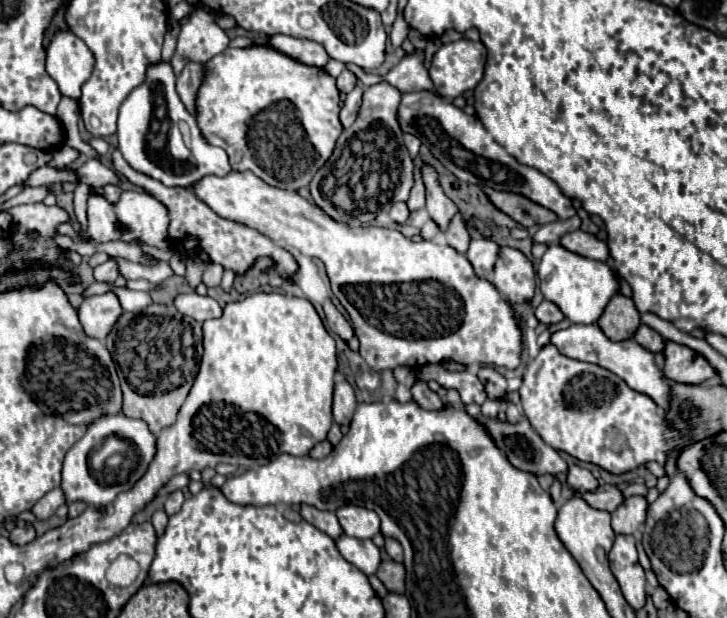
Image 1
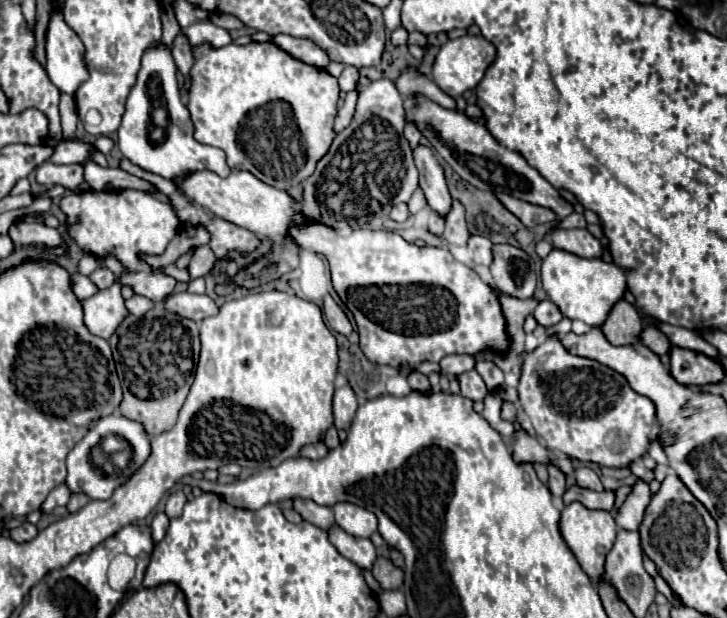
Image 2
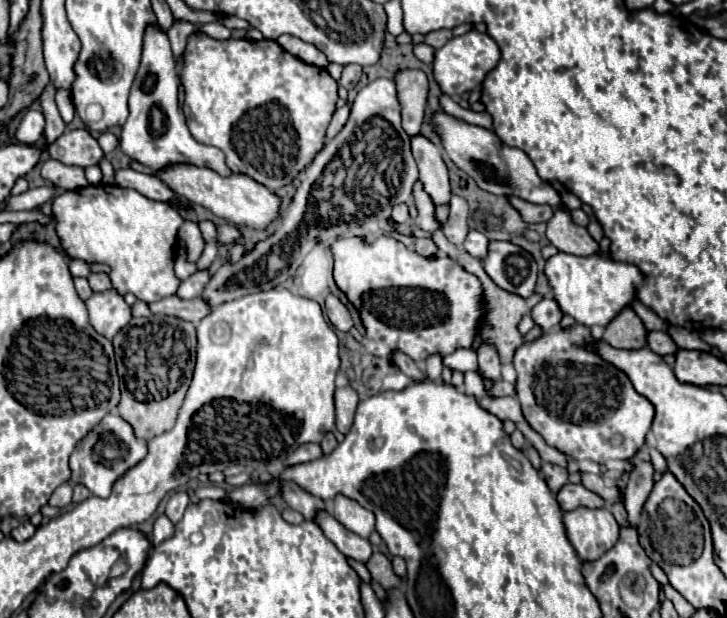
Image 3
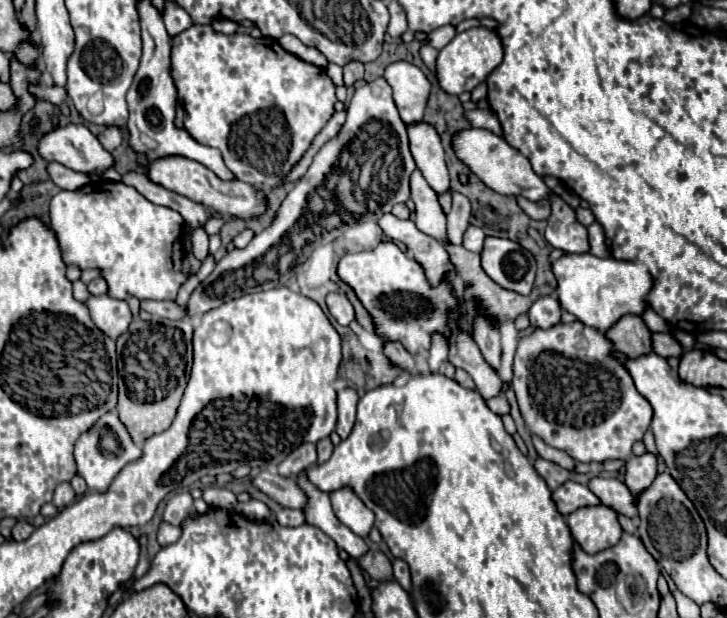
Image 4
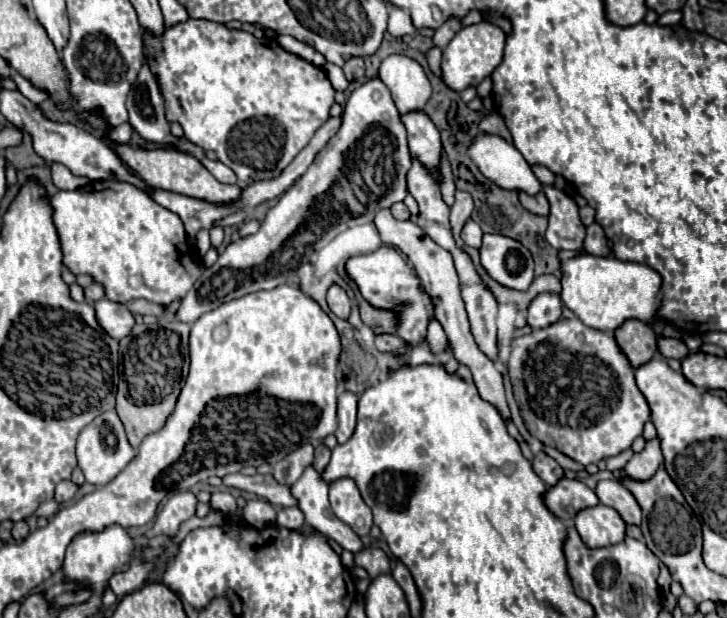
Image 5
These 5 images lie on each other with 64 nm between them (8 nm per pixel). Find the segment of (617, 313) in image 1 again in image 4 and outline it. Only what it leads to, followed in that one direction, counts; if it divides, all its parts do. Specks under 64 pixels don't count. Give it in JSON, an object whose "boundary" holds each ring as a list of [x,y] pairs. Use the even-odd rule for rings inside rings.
{"boundary":[[[624,316],[620,318],[608,332],[606,338],[612,340],[614,348],[622,352],[626,358],[638,358],[642,354],[652,352],[652,332],[644,324],[640,316]]]}

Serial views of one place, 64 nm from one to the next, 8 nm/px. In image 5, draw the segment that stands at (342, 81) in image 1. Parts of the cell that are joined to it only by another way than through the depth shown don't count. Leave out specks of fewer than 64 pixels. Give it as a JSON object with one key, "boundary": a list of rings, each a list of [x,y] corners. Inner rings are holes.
{"boundary":[[[354,56],[352,60],[348,60],[344,64],[344,72],[346,72],[346,78],[352,82],[356,78],[362,78],[364,76],[364,60],[360,56]]]}

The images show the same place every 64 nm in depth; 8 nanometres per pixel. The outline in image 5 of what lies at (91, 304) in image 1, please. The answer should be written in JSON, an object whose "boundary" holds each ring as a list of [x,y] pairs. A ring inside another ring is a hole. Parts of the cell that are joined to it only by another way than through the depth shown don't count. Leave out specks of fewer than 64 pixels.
{"boundary":[[[104,298],[104,300],[98,300],[94,304],[94,308],[96,308],[96,318],[98,318],[100,326],[114,340],[122,340],[124,336],[128,336],[128,332],[132,332],[136,320],[124,304],[118,304],[118,302],[112,302],[112,300]]]}

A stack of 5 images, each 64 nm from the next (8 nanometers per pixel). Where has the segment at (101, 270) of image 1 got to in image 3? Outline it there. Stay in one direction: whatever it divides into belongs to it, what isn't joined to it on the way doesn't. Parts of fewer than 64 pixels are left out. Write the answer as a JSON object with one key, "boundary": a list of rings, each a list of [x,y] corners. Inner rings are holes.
{"boundary":[[[90,274],[88,276],[88,282],[90,282],[92,292],[104,292],[104,290],[110,290],[112,288],[108,274]]]}

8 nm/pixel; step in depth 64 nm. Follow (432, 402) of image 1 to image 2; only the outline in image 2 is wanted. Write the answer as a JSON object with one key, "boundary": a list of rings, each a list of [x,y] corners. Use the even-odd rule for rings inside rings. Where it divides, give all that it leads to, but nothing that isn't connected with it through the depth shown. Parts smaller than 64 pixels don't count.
{"boundary":[[[410,370],[408,374],[408,382],[412,386],[412,390],[422,390],[422,392],[430,392],[430,384],[428,384],[428,376],[424,376],[418,370]]]}

